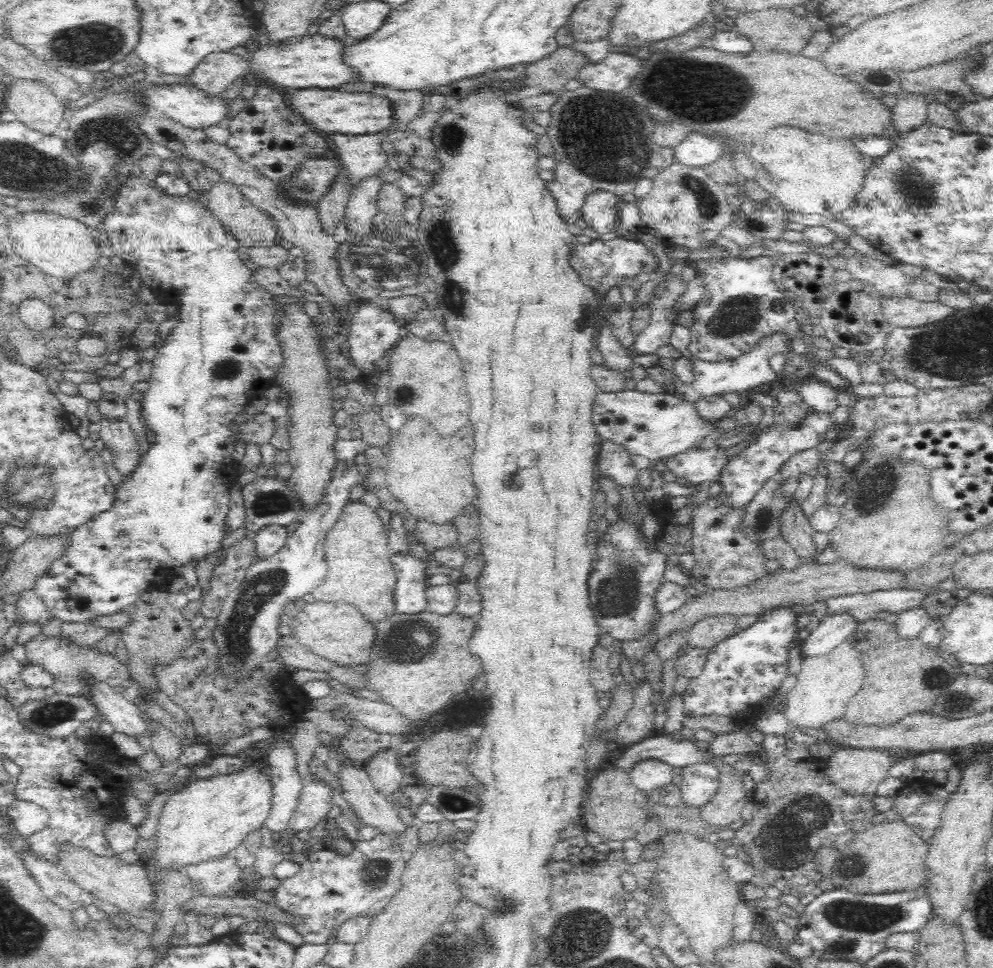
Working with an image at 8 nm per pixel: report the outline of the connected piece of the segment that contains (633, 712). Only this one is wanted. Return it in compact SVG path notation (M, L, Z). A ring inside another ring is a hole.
M648 683L642 684L634 690L633 706L624 718L623 723L616 727L618 744L636 745L648 738L654 729L653 720L656 718L656 710L651 705L654 692Z

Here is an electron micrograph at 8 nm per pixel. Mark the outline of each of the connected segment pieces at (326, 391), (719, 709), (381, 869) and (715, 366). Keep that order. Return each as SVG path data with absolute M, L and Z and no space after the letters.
M284 305L283 330L280 332L280 344L286 358L285 366L276 376L274 384L284 388L290 397L290 448L289 462L293 472L288 479L305 503L305 509L314 508L323 495L323 488L334 474L335 460L333 444L339 438L338 429L332 424L332 414L336 407L330 397L330 388L326 387L328 370L324 365L323 354L318 345L318 332L314 319L306 315L299 305Z
M785 608L766 612L751 626L709 648L702 672L688 680L686 690L680 695L684 717L702 718L716 714L740 719L749 706L764 704L773 697L788 674L787 646L796 638L793 614Z
M389 834L355 842L354 850L346 855L318 846L294 876L280 881L273 890L272 905L300 934L303 944L326 943L345 920L378 916L401 889L404 867L402 851Z
M764 340L764 348L757 349L755 352L738 356L735 360L709 360L707 362L693 360L693 377L689 381L680 379L680 375L674 376L665 386L665 392L670 393L678 402L690 404L695 407L700 400L712 398L712 396L726 396L726 394L736 394L752 388L764 388L765 386L775 385L779 382L776 374L768 365L768 353L781 351L781 340Z

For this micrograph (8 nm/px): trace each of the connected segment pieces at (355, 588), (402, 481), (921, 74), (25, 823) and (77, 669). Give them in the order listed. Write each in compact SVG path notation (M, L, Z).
M350 501L340 513L332 530L324 537L324 562L326 562L326 578L319 582L309 594L316 600L342 600L357 610L359 618L368 623L376 623L388 620L389 616L395 613L395 606L392 600L392 589L396 582L396 575L390 562L389 556L392 550L388 548L385 536L381 533L382 521L376 515L376 511L360 502L354 504Z
M412 418L395 433L396 437L392 439L390 445L392 451L387 453L388 470L385 472L385 483L388 484L390 494L404 505L408 514L414 516L417 521L424 520L440 526L453 522L459 515L458 512L462 512L462 508L468 506L474 498L472 468L468 468L468 452L472 452L472 432L464 428L460 436L452 436L452 440L440 440L440 436L436 436L436 432L432 432L432 428L424 420Z
M948 62L944 66L922 68L918 72L902 71L902 74L898 74L900 86L902 90L910 93L923 94L942 89L963 100L977 99L961 75L968 64L970 62Z
M16 798L8 807L7 813L14 819L18 831L30 838L50 824L50 811L34 802Z
M40 634L24 645L27 660L31 664L40 665L44 670L51 672L56 679L53 689L55 693L83 696L86 694L84 683L79 679L82 675L92 675L96 679L106 681L112 687L127 684L128 669L112 655L101 654L92 649L80 649L66 639L47 637Z

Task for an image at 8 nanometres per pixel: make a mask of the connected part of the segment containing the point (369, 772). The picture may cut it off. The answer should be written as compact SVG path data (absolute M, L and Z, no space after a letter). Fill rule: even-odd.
M393 752L377 755L361 764L362 770L373 782L373 787L382 798L392 796L396 790L402 789L400 782L402 773L399 768L396 754Z

